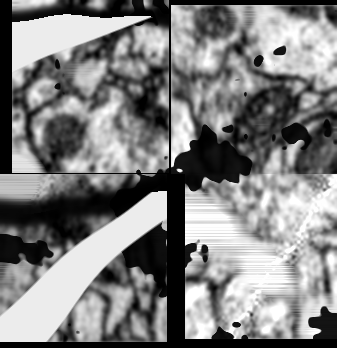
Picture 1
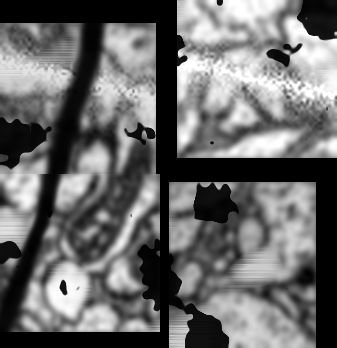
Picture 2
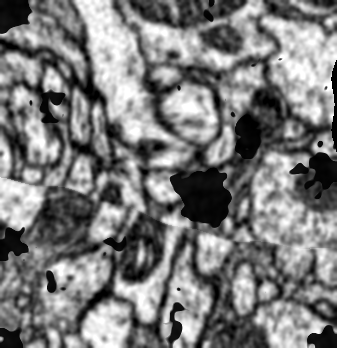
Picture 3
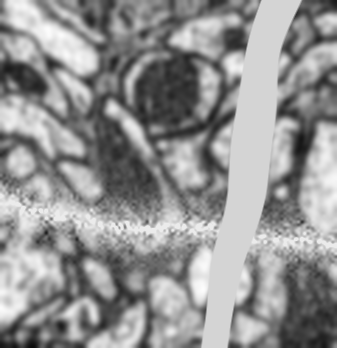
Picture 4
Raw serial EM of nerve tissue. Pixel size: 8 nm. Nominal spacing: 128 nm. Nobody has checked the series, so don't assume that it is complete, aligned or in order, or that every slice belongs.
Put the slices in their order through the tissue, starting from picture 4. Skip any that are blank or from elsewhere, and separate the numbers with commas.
4, 2, 3, 1

